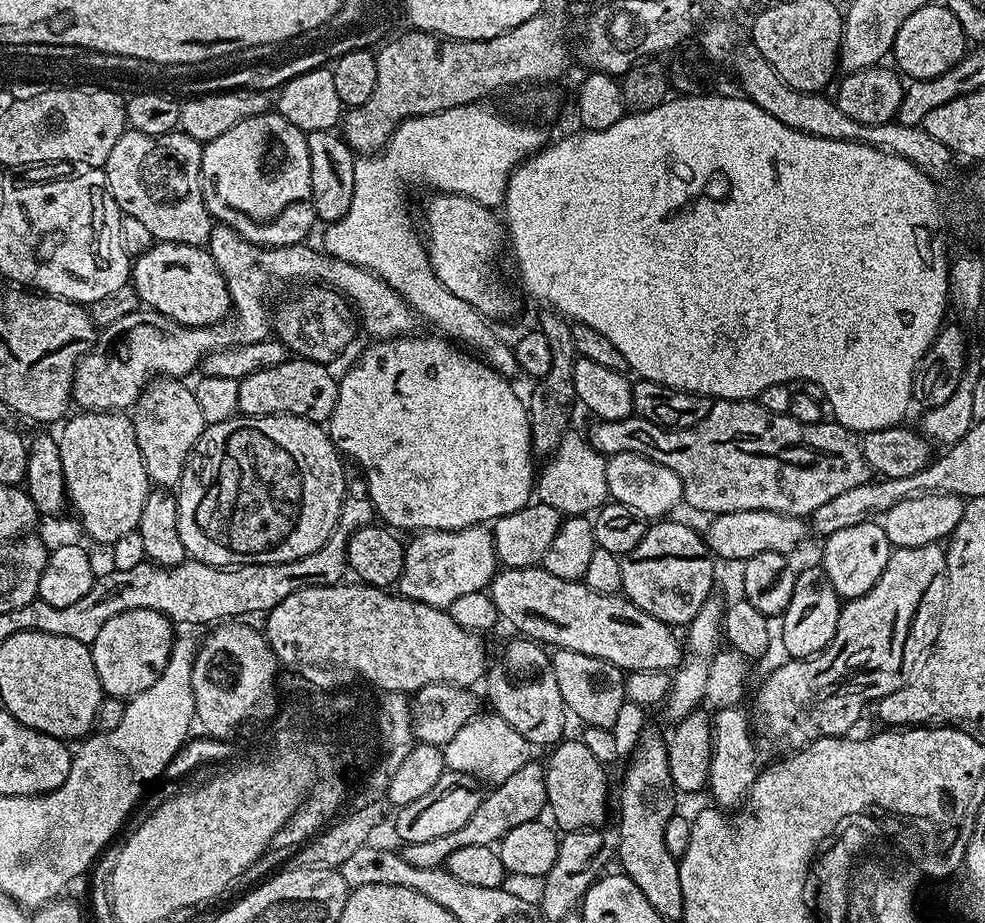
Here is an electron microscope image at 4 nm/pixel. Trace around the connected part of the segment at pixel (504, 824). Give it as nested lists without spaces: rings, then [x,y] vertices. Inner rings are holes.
[[[543,763],[524,764],[520,770],[515,770],[514,774],[511,774],[501,784],[495,785],[491,789],[492,793],[489,791],[485,795],[478,810],[474,810],[474,814],[470,814],[470,818],[461,828],[454,830],[451,834],[445,834],[443,838],[404,844],[399,849],[400,856],[406,858],[406,862],[410,862],[410,866],[422,866],[422,870],[430,870],[431,868],[445,867],[450,854],[454,854],[456,850],[462,850],[462,846],[499,845],[500,839],[506,834],[510,834],[510,830],[514,830],[514,826],[522,826],[522,822],[540,820],[542,816],[540,811],[543,813],[547,809],[544,769]]]

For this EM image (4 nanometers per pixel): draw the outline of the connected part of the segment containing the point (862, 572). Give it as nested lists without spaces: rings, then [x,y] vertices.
[[[867,520],[858,526],[846,526],[846,530],[837,530],[835,534],[823,537],[824,561],[822,567],[830,586],[840,595],[841,601],[847,602],[866,594],[882,578],[886,562],[894,551],[891,542],[886,538],[883,523]]]

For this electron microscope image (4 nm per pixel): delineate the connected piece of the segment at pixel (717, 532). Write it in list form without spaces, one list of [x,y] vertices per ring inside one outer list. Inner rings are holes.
[[[738,510],[727,512],[721,516],[709,519],[708,529],[703,529],[702,535],[708,544],[708,551],[713,557],[724,560],[743,562],[754,558],[754,554],[777,552],[783,556],[792,551],[810,536],[810,528],[799,516],[787,516],[770,510]]]

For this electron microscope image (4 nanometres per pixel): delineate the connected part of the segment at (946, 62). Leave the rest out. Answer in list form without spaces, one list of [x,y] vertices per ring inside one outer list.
[[[930,2],[914,10],[914,14],[910,14],[910,18],[898,26],[890,56],[891,59],[896,59],[895,67],[909,81],[925,80],[946,74],[946,70],[963,60],[966,55],[964,44],[966,45],[966,37],[958,18],[954,18],[952,11],[943,3]]]

